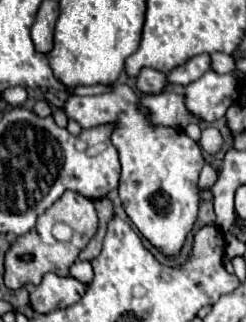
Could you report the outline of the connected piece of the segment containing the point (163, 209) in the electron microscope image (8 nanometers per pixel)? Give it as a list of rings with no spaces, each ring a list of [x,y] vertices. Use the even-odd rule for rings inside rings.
[[[113,84],[109,92],[97,94],[97,96],[69,96],[65,104],[67,116],[75,118],[81,128],[89,128],[91,124],[107,124],[107,122],[117,122],[117,128],[111,134],[111,140],[115,148],[119,150],[119,160],[121,160],[121,182],[119,182],[119,198],[123,202],[123,208],[131,222],[137,226],[137,230],[155,246],[159,248],[165,256],[177,256],[185,236],[191,232],[195,218],[197,218],[197,204],[199,204],[199,188],[197,180],[203,168],[203,154],[197,142],[193,142],[183,130],[175,128],[163,128],[157,126],[153,128],[147,120],[145,114],[137,108],[137,96],[127,84]]]

